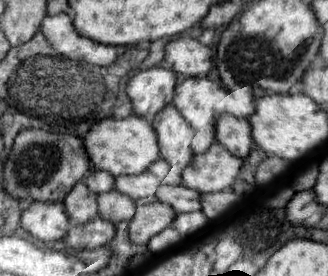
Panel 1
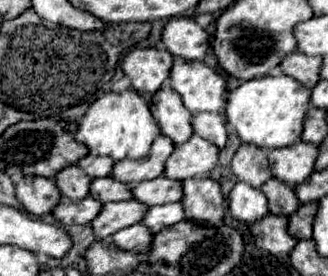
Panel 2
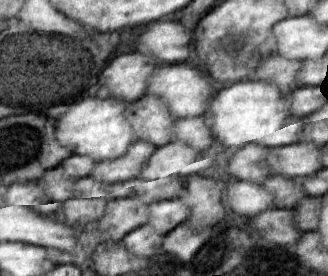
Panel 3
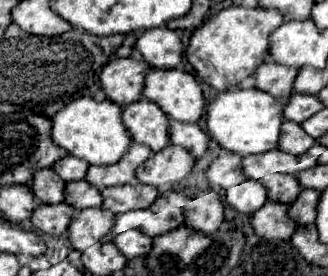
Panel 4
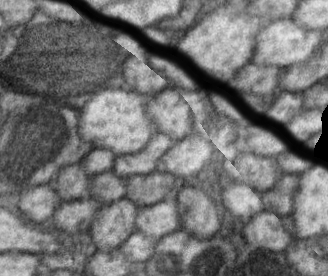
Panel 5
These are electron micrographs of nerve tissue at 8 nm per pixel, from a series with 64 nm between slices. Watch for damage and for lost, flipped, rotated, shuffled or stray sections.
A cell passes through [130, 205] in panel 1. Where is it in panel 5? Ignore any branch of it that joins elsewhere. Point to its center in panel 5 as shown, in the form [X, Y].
[105, 188]

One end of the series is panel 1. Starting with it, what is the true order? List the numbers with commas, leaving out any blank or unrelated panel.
1, 2, 3, 4, 5

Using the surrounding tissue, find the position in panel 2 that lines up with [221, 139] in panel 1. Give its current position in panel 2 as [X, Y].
[205, 130]

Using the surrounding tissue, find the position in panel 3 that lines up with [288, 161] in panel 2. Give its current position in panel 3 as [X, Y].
[299, 157]

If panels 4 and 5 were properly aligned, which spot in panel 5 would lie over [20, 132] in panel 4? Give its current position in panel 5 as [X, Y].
[52, 125]

